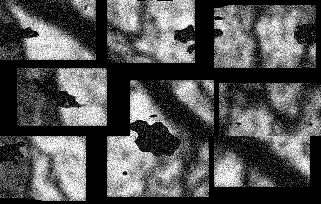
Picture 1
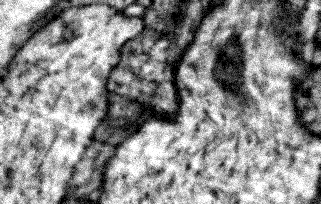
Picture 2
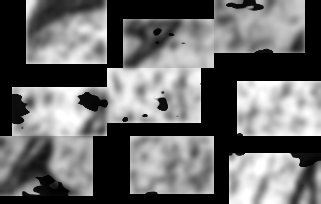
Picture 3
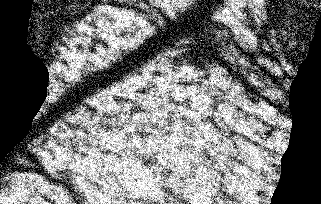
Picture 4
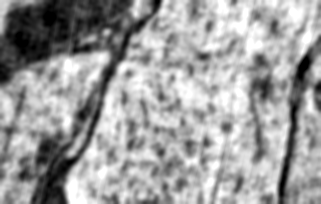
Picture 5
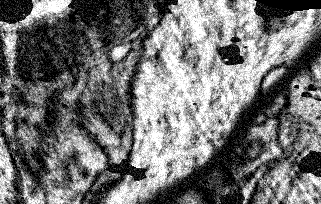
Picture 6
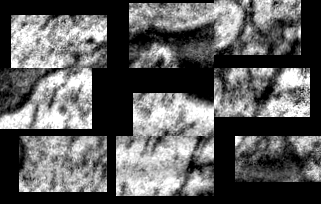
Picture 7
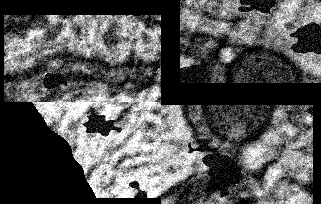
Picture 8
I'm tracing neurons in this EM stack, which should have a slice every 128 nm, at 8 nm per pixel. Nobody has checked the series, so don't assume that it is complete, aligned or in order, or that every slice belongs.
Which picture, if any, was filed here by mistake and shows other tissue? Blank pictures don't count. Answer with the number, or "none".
1

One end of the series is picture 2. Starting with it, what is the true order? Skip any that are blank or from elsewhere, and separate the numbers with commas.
2, 4, 3, 5, 6, 7, 8

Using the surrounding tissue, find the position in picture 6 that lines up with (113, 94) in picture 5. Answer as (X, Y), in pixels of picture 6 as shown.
(144, 118)

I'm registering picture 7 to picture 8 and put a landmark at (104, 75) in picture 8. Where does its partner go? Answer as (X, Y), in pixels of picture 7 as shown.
(22, 106)

